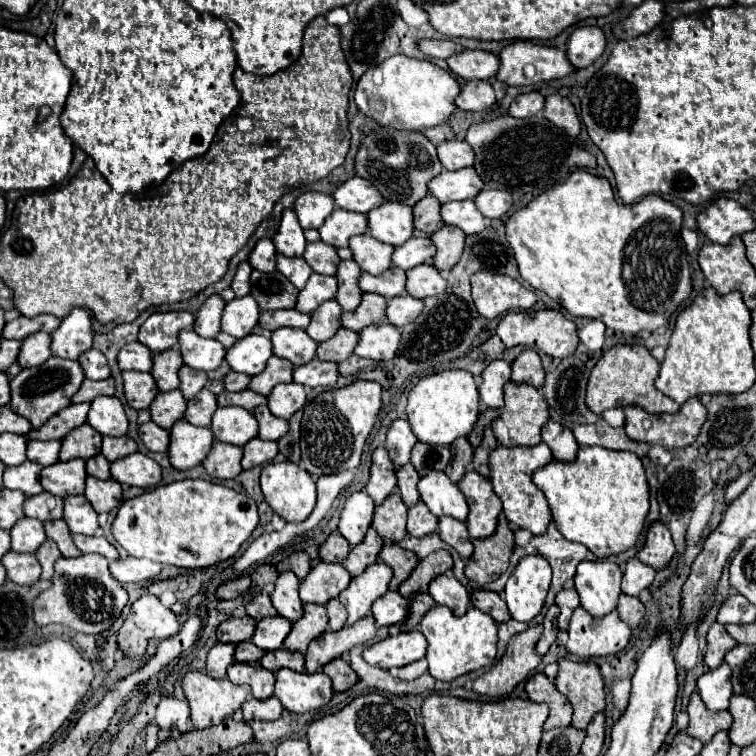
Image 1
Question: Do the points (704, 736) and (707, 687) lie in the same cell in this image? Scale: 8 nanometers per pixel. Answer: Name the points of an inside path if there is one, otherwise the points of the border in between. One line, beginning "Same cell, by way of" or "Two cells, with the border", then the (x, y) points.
Two cells, with the border (696, 691), (698, 692), (698, 695), (701, 697), (701, 700), (705, 703), (705, 706), (711, 712), (719, 713), (728, 710)

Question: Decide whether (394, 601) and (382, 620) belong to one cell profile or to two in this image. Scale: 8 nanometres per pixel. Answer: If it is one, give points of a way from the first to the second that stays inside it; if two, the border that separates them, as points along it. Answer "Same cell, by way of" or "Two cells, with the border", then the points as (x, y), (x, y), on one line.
Same cell, by way of (384, 611)

